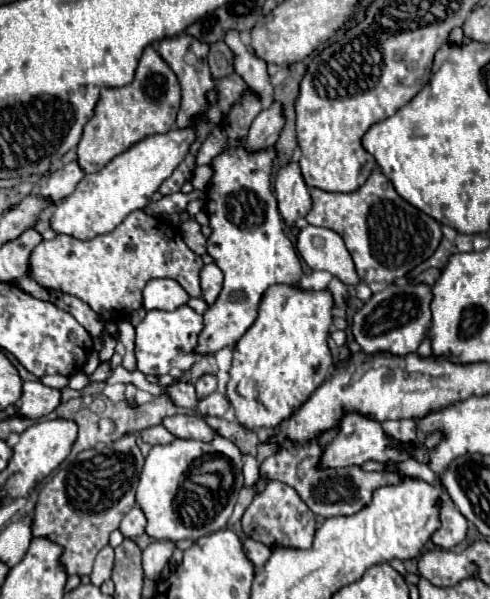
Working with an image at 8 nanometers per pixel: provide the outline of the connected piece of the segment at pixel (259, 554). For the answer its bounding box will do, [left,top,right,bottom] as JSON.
[244,539,272,569]

